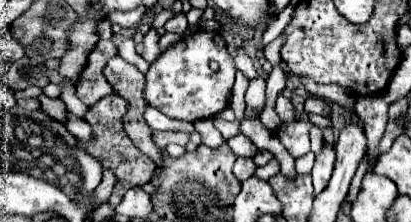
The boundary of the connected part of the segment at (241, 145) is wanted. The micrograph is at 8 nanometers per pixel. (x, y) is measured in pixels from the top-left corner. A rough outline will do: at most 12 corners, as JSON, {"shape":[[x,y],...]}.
{"shape":[[242,134],[228,140],[234,154],[254,158],[258,148]]}

